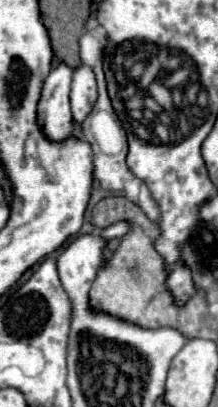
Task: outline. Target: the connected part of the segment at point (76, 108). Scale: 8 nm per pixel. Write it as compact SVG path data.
M81 66L73 70L73 84L71 84L71 112L77 124L91 114L97 102L97 82L91 68Z

